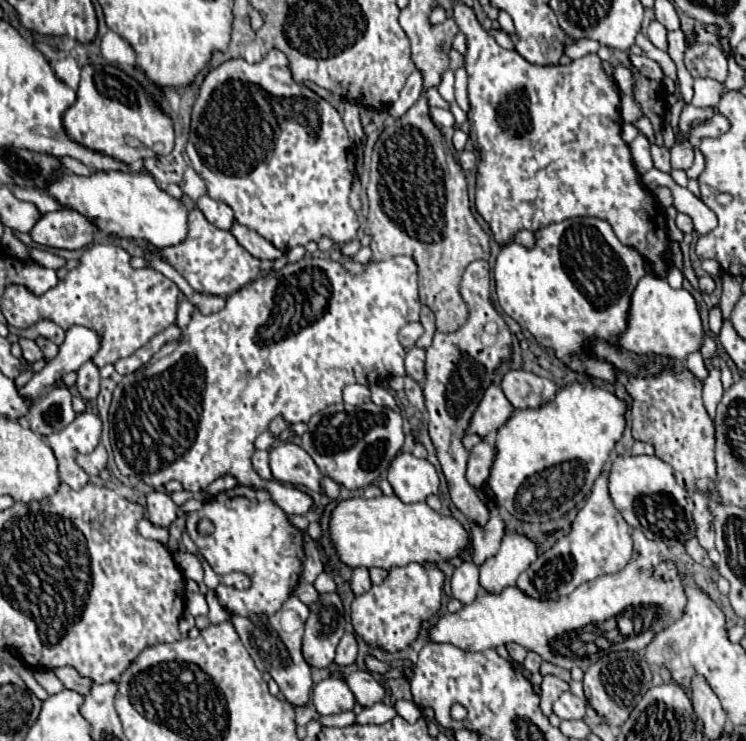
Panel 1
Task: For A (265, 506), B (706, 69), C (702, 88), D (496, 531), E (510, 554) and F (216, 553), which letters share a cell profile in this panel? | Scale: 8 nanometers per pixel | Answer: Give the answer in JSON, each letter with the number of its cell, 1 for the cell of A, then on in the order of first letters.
{"A":1,"B":2,"C":3,"D":4,"E":5,"F":1}

